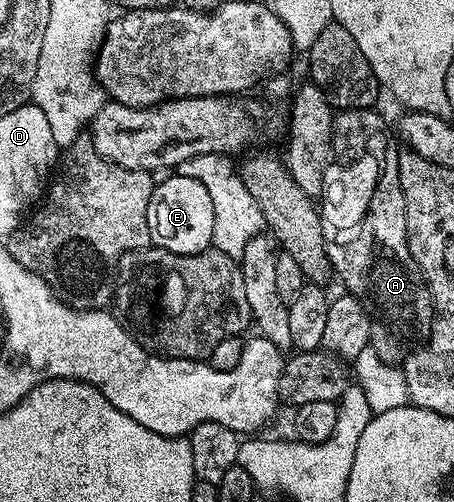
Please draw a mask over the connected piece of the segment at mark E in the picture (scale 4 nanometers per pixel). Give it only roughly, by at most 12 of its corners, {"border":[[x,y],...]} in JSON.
{"border":[[170,174],[148,206],[150,244],[185,256],[213,245],[196,178]]}

